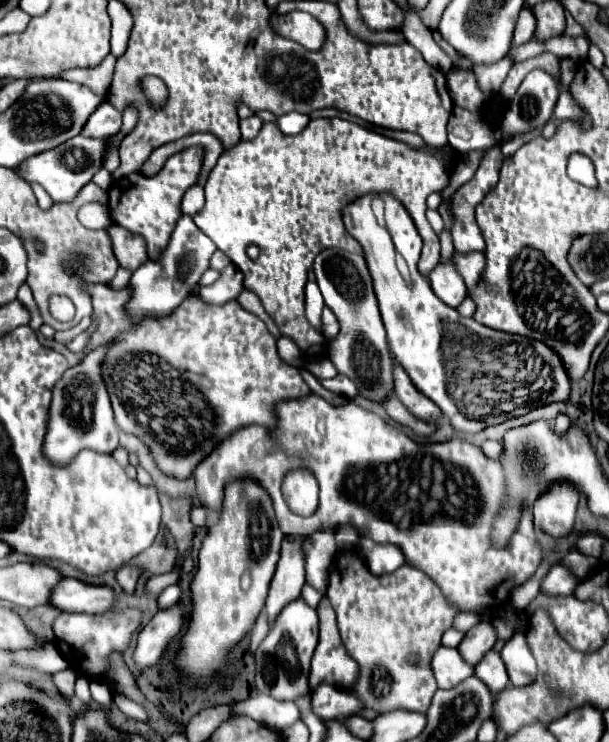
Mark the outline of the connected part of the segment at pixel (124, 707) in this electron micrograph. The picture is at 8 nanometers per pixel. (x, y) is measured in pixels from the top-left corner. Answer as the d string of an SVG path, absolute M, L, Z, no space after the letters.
M114 696L114 704L128 716L140 722L148 722L148 708L142 706L140 702L132 702L126 696Z

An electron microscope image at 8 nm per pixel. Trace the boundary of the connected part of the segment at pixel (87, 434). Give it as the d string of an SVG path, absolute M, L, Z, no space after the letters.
M104 348L90 352L84 360L80 360L76 368L66 370L64 378L54 388L50 424L44 440L44 454L56 464L68 464L84 448L102 454L112 454L118 448L118 426L114 422L110 398L100 374L104 354Z

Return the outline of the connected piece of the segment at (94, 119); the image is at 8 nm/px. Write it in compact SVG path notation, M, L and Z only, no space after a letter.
M104 102L88 118L82 134L90 136L90 138L102 138L102 136L120 132L120 126L122 126L122 112L118 112L114 106L110 106L108 102Z

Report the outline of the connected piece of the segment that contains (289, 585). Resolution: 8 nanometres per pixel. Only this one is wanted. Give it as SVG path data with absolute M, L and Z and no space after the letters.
M284 536L284 540L282 540L278 568L270 582L270 592L266 598L268 622L274 622L278 612L288 602L296 600L300 596L302 586L306 584L302 542L304 542L304 536Z

